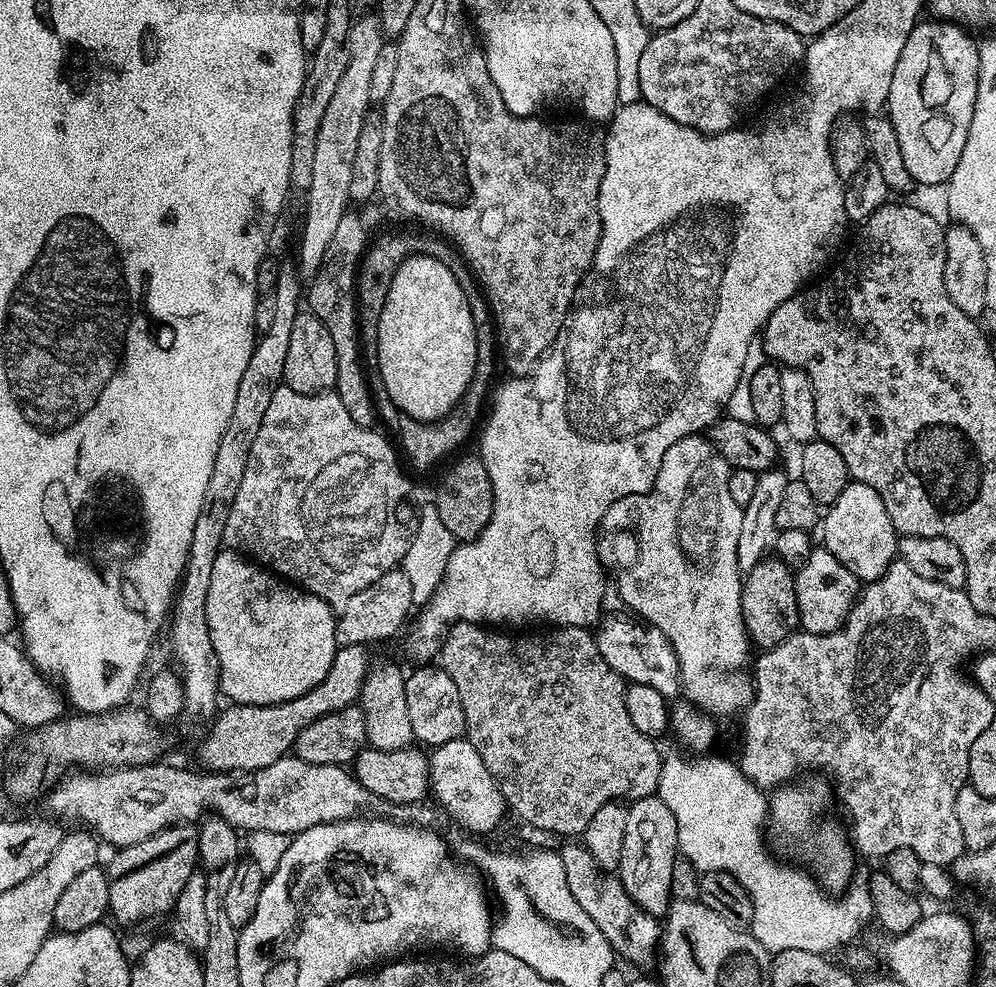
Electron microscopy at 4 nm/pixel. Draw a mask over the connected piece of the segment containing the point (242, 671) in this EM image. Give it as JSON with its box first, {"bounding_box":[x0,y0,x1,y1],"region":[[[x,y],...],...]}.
{"bounding_box":[206,550,338,704],"region":[[[222,550],[218,554],[218,558],[214,558],[214,570],[210,577],[210,594],[206,594],[206,622],[210,626],[210,642],[214,646],[214,654],[218,658],[218,666],[220,667],[220,691],[226,697],[229,696],[229,701],[232,704],[281,704],[287,700],[293,700],[298,698],[302,694],[306,694],[312,688],[318,686],[318,682],[322,682],[322,678],[326,678],[326,674],[332,669],[332,663],[336,657],[336,649],[338,647],[336,643],[336,617],[337,613],[323,600],[318,598],[313,592],[306,592],[299,586],[293,586],[291,583],[285,582],[281,577],[273,574],[271,571],[265,570],[261,565],[253,562],[251,559],[245,558],[240,555],[239,552],[233,552],[231,550]]]}

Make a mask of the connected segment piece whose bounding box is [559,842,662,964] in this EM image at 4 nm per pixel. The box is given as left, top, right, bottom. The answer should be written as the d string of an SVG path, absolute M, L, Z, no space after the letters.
M568 842L565 848L559 849L562 858L562 870L566 870L566 886L570 894L590 914L594 926L602 930L602 938L610 942L613 953L624 960L629 960L632 964L653 963L658 952L660 943L661 925L657 917L646 914L626 894L623 882L615 875L605 874L600 865L594 862L590 850L580 842Z

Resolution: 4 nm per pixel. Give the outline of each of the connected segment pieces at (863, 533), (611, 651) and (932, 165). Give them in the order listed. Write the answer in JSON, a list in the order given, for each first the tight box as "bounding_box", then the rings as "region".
[{"bounding_box":[822,482,898,582],"region":[[[849,482],[846,490],[842,490],[842,494],[838,494],[836,501],[823,513],[822,528],[823,524],[823,547],[832,552],[834,558],[838,558],[838,562],[842,562],[842,566],[846,566],[846,570],[855,574],[857,581],[871,582],[876,580],[888,570],[892,561],[897,559],[898,533],[896,527],[890,522],[890,514],[886,514],[886,506],[882,502],[882,498],[878,498],[878,494],[874,490],[870,490],[870,486]]]},{"bounding_box":[594,616,682,698],"region":[[[607,616],[599,621],[594,632],[598,654],[606,658],[606,666],[610,666],[610,670],[614,670],[625,682],[654,686],[658,694],[669,698],[675,698],[676,695],[679,697],[682,692],[680,663],[666,634],[654,627],[647,628],[635,619],[632,621],[623,620],[620,616]]]},{"bounding_box":[886,18,980,186],"region":[[[935,18],[926,20],[917,23],[916,29],[910,34],[910,38],[906,38],[906,46],[902,46],[902,54],[898,54],[898,66],[894,66],[894,78],[890,78],[890,94],[886,105],[886,115],[894,126],[894,134],[898,134],[898,150],[902,150],[902,162],[906,162],[906,170],[911,174],[913,181],[917,185],[940,184],[940,186],[944,186],[954,174],[954,166],[958,166],[958,158],[962,158],[962,146],[966,146],[966,134],[970,134],[970,118],[974,118],[974,98],[978,94],[980,50],[977,41],[972,41],[967,36],[969,33],[961,25]]]}]

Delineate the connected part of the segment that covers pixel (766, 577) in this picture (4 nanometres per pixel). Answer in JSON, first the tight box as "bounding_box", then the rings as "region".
{"bounding_box":[740,558,800,650],"region":[[[765,558],[754,566],[744,577],[740,586],[740,605],[744,615],[744,629],[748,632],[749,641],[757,644],[757,649],[767,650],[778,646],[793,632],[800,623],[800,611],[796,605],[796,578],[793,569],[775,558]]]}

